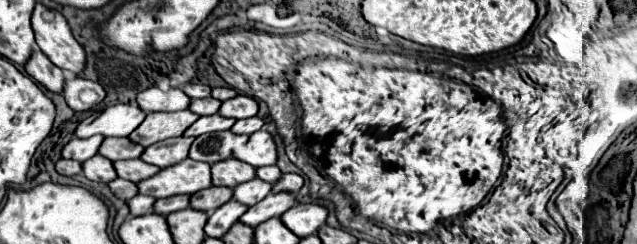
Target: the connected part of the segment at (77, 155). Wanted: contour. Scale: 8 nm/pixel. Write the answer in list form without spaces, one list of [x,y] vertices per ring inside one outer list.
[[[92,136],[92,138],[72,138],[64,148],[62,148],[62,158],[72,158],[76,162],[86,162],[98,152],[98,146],[102,144],[102,136]]]

